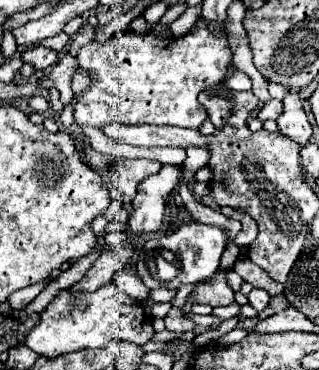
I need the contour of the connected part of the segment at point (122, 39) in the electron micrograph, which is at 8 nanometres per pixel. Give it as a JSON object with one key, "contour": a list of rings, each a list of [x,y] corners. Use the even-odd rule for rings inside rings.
{"contour":[[[201,20],[193,34],[181,38],[151,38],[135,32],[111,38],[107,42],[91,42],[77,54],[81,68],[97,70],[93,86],[75,104],[73,116],[77,124],[93,128],[105,128],[115,122],[179,128],[199,128],[203,124],[207,110],[197,102],[197,96],[205,86],[223,80],[223,70],[227,70],[231,60],[225,40],[215,40]]]}

